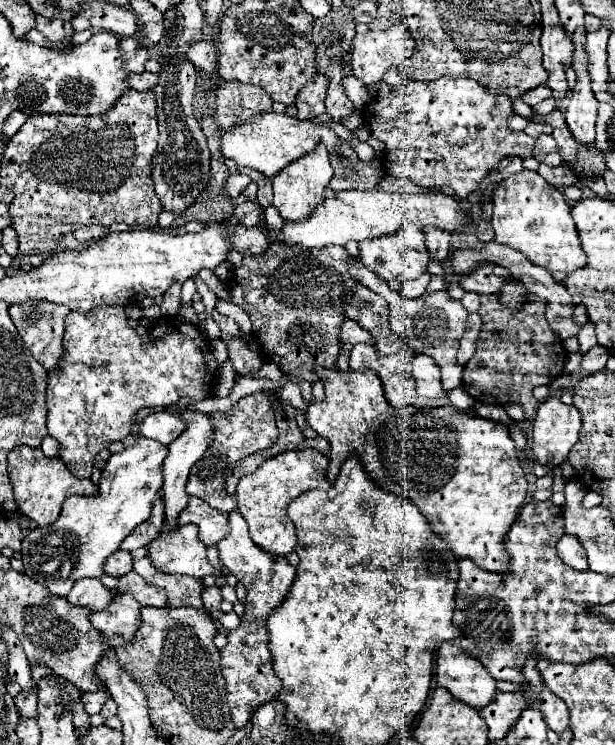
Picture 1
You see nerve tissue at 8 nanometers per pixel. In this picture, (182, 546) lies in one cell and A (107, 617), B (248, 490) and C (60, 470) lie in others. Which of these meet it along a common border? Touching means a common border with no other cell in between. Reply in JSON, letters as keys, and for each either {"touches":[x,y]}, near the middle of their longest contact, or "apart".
{"A":"apart","B":"apart","C":"apart"}

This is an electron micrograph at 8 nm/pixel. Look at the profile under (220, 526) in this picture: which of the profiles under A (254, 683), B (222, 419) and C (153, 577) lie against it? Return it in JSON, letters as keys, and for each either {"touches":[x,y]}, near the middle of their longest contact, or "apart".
{"A":{"touches":[227,529]},"B":{"touches":[208,504]},"C":"apart"}

